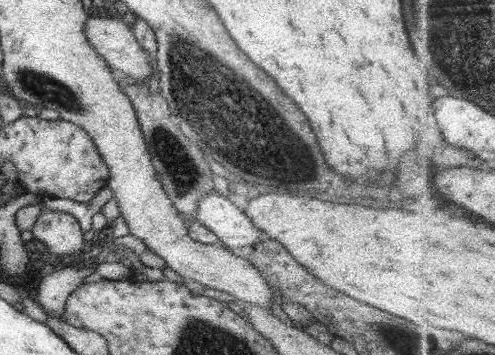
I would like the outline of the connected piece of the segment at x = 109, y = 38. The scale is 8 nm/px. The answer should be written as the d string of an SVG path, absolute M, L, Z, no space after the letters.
M87 17L82 31L89 46L103 59L103 62L105 62L110 70L119 70L125 78L139 79L140 81L147 82L148 76L151 74L148 63L150 58L144 50L141 50L130 25L122 23L119 17L111 17L109 19Z

